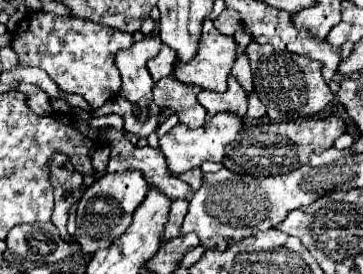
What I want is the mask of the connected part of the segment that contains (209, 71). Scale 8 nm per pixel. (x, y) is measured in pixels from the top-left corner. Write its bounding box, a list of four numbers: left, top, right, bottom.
[174,18,236,92]

